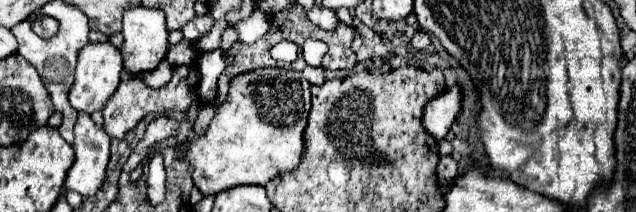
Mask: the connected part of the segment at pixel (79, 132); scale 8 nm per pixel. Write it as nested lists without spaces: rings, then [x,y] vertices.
[[[80,112],[74,126],[76,160],[66,176],[66,190],[82,196],[94,196],[104,182],[106,164],[110,160],[110,136],[102,126],[94,124],[90,114]]]

